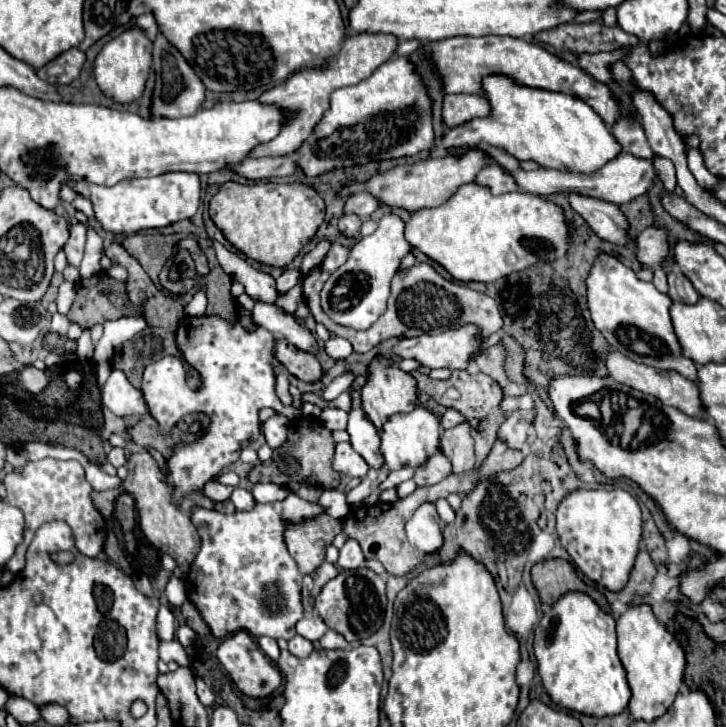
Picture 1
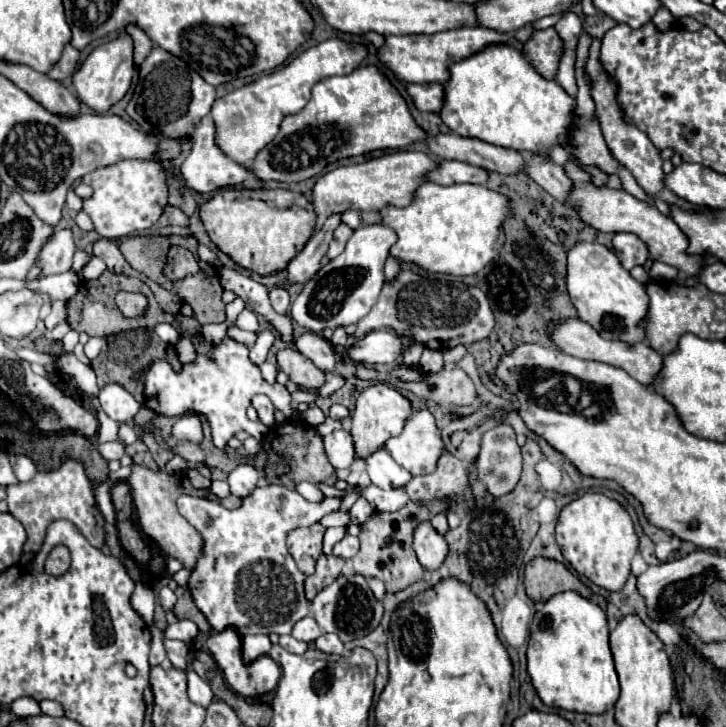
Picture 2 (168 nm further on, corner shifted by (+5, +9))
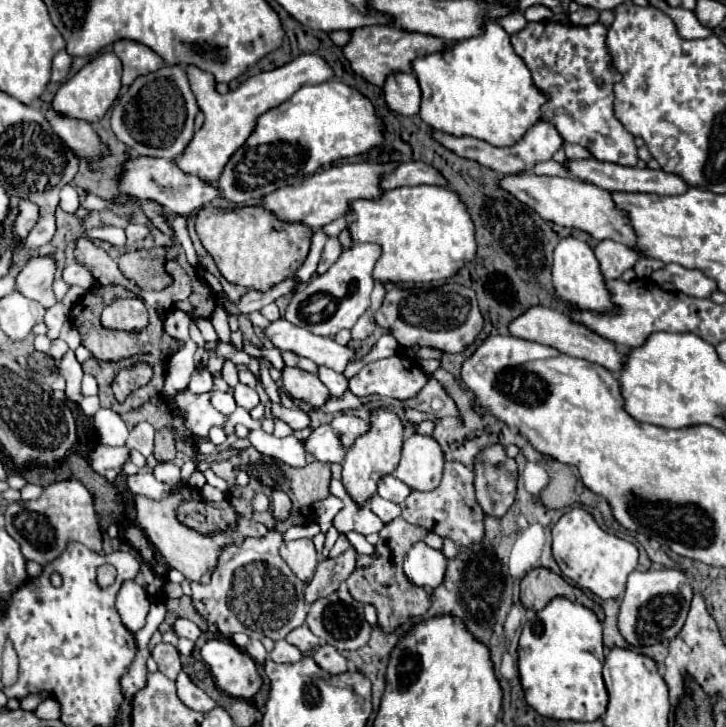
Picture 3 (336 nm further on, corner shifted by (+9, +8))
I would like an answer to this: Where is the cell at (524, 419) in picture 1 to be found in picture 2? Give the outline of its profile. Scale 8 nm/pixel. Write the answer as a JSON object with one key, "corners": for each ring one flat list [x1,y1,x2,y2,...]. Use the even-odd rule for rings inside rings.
{"corners":[[508,424,490,428,482,438,478,454,478,478,486,484,492,496,502,496,516,486,520,472,522,456,514,428]]}

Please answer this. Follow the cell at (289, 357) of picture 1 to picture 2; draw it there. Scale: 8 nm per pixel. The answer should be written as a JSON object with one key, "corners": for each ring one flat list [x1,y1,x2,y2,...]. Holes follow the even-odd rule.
{"corners":[[282,348,278,350,276,358,280,370,304,390,320,388,324,384,324,372,320,372,320,368,316,368,316,364,312,364,312,360,302,356,296,348]]}

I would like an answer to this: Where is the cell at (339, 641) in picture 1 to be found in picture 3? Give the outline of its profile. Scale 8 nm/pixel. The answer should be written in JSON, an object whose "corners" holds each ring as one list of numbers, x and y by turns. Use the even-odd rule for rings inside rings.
{"corners":[[322,645,322,647,318,647,312,657,314,657,316,665,320,665,320,669,328,671,330,675,338,675,338,673,348,671,348,661,346,661,346,657,342,657,332,645]]}

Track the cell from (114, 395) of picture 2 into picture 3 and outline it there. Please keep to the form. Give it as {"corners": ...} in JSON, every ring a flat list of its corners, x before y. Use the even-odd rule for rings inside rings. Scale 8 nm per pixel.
{"corners":[[100,409,94,415,94,429,96,429,98,439,100,439,102,445,110,445,110,447,126,445,128,429,126,429,122,417,116,411]]}

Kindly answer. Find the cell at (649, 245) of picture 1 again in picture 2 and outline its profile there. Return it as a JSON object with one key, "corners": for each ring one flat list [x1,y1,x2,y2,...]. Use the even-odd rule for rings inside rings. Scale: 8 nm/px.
{"corners":[[620,232,612,240,616,256,622,260,622,266,626,270,632,270,636,264,644,264,648,258,648,248,644,248,644,242,638,236,632,236,630,232]]}

